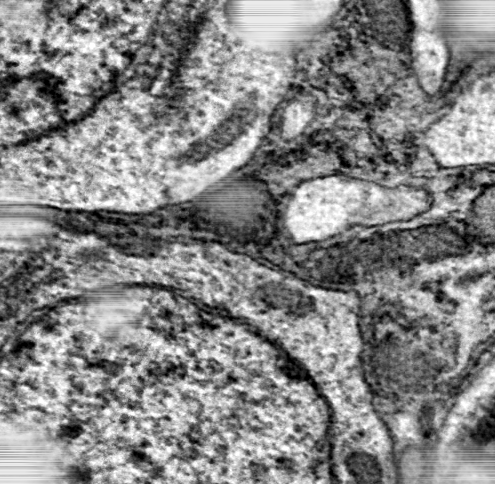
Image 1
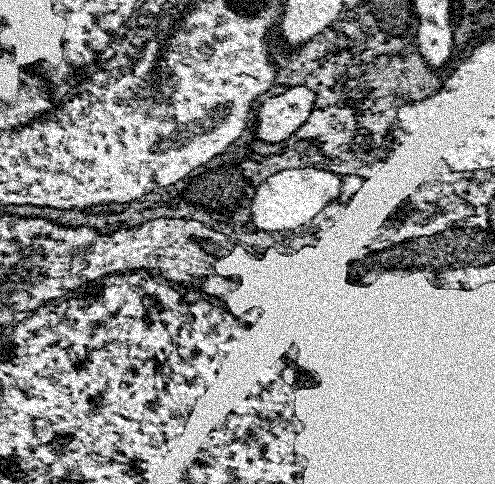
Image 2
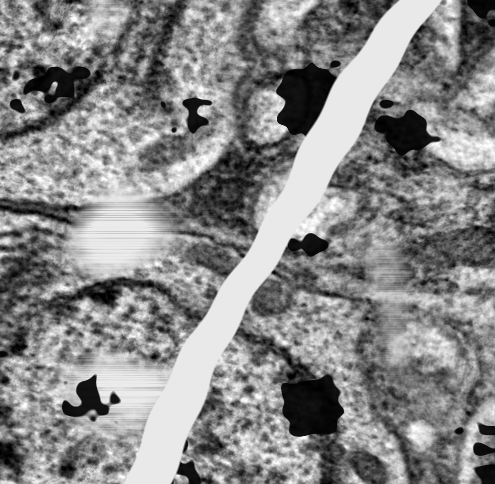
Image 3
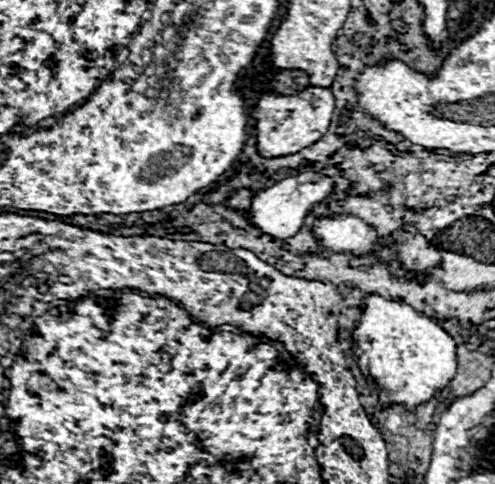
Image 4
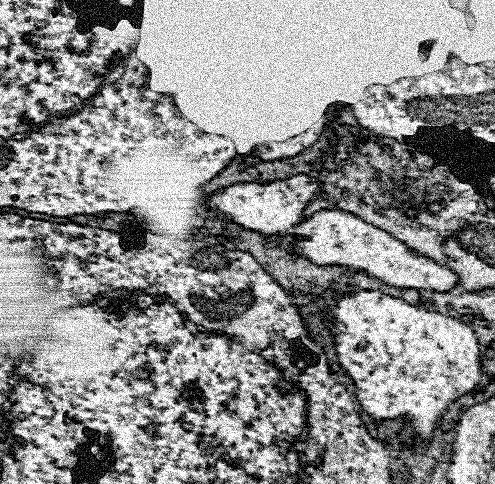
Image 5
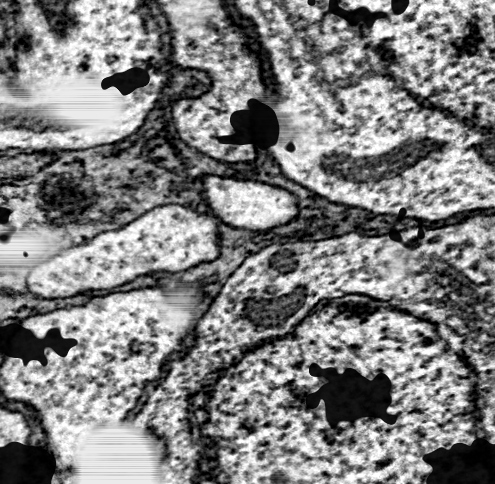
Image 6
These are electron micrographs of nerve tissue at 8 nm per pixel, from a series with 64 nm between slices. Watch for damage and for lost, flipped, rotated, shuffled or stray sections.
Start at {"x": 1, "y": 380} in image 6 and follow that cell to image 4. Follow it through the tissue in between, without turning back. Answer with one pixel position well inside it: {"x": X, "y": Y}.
{"x": 408, "y": 358}

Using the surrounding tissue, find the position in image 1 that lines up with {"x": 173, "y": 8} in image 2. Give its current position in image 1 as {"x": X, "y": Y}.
{"x": 187, "y": 22}

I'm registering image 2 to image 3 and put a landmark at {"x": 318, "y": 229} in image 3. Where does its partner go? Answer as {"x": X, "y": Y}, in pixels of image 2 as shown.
{"x": 278, "y": 209}

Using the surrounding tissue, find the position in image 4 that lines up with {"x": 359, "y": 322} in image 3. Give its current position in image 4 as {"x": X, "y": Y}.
{"x": 351, "y": 310}

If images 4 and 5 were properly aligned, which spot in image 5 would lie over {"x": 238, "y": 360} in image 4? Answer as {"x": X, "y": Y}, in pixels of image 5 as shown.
{"x": 231, "y": 361}

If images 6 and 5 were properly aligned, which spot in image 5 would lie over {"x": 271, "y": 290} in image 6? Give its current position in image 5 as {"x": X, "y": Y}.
{"x": 217, "y": 287}

